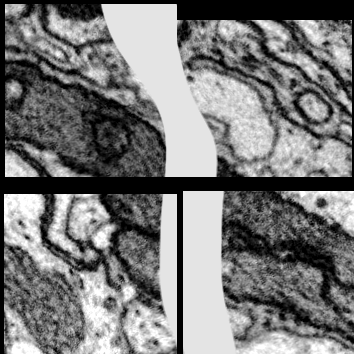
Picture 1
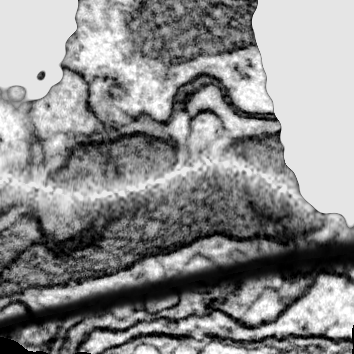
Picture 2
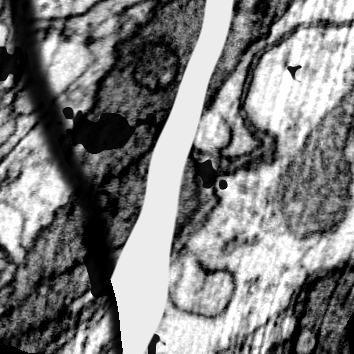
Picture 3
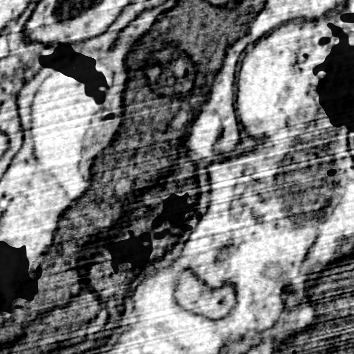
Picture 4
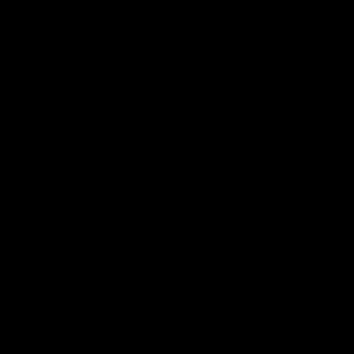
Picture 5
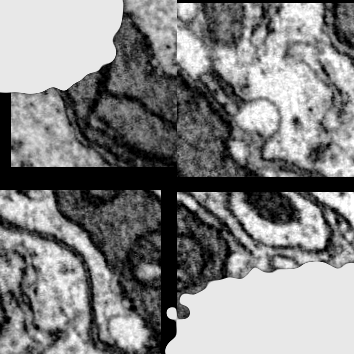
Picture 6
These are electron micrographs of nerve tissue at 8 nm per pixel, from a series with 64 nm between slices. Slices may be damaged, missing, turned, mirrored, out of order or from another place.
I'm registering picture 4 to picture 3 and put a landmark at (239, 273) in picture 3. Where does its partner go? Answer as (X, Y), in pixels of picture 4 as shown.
(243, 271)

